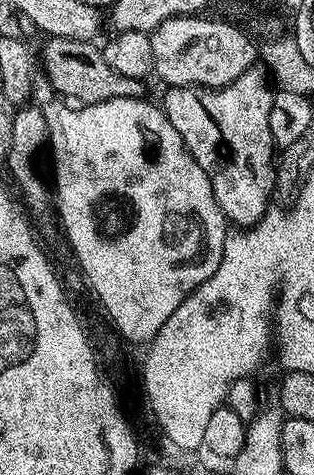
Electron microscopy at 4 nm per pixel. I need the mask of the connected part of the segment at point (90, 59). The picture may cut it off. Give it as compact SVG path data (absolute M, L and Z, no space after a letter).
M49 37L45 42L41 53L39 49L40 60L41 57L45 60L43 77L50 81L51 87L61 97L74 96L83 99L85 105L94 105L116 97L146 96L146 82L142 79L127 79L127 75L111 71L111 67L107 67L107 59L103 59L100 48L93 41Z

